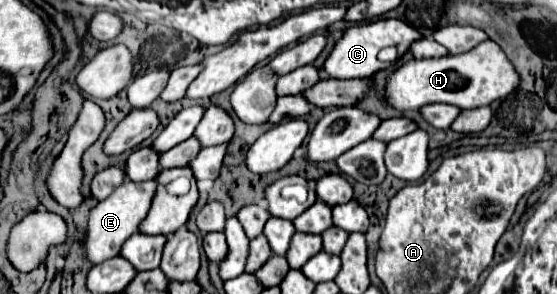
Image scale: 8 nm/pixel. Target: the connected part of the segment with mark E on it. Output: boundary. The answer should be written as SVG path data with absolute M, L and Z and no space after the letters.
M124 181L120 187L116 187L116 191L112 191L110 197L106 197L104 201L98 201L98 205L94 205L90 209L82 249L84 249L86 259L92 265L116 257L120 251L120 243L124 243L124 239L128 239L128 235L136 233L140 219L144 219L144 215L148 213L148 207L152 201L152 191L156 191L156 181L142 181L142 183Z

